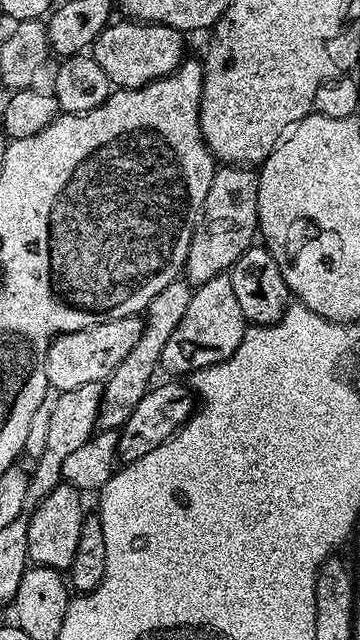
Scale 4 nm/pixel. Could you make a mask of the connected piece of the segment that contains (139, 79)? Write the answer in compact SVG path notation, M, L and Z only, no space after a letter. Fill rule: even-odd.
M120 19L102 30L90 46L90 55L106 71L116 89L137 89L171 73L185 60L185 34L174 27L149 25L142 21Z

